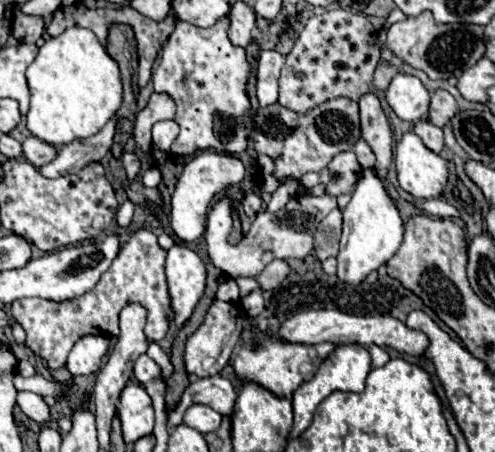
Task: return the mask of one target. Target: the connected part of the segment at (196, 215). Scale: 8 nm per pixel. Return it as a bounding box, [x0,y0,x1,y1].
[170,150,244,242]

